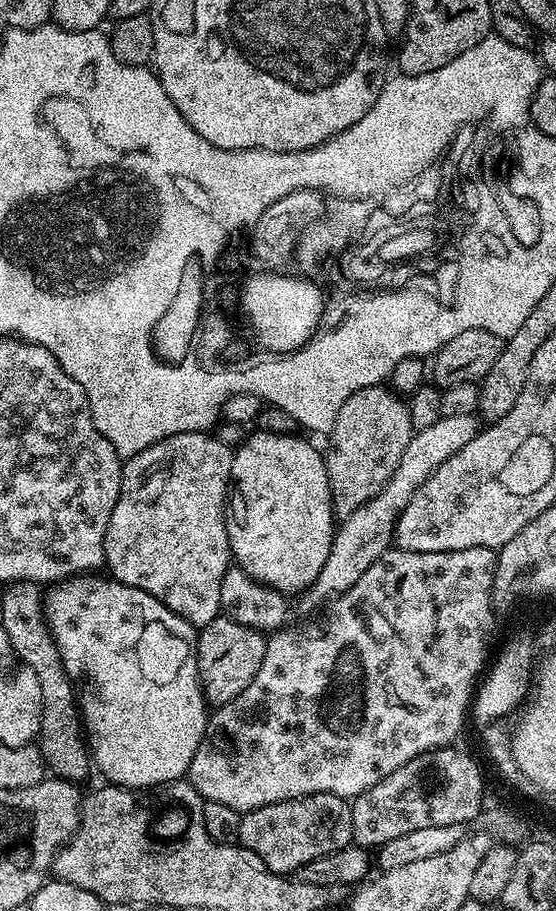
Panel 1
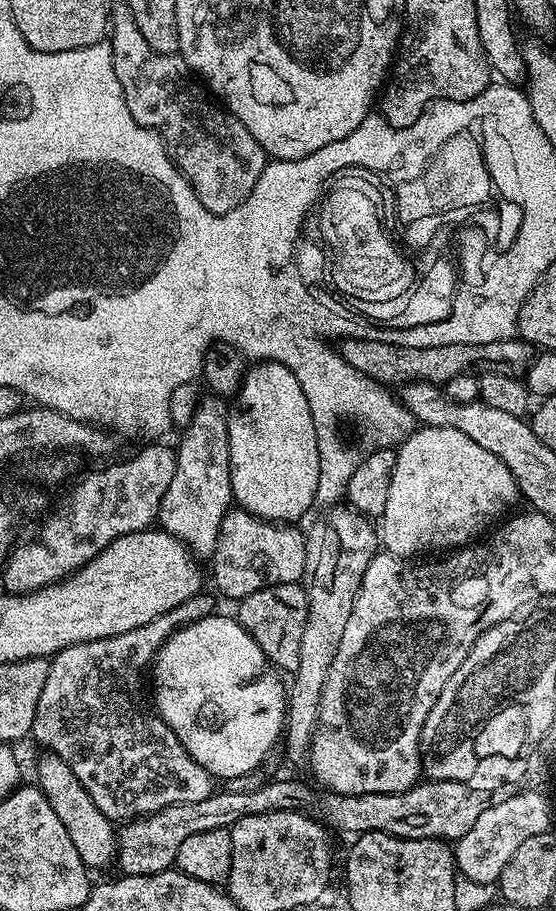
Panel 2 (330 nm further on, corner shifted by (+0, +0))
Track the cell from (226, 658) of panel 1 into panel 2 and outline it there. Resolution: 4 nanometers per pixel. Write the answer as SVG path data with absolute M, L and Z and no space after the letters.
M299 583L279 584L258 590L235 605L234 619L258 642L272 667L294 674L302 658L302 632L308 625L308 593Z

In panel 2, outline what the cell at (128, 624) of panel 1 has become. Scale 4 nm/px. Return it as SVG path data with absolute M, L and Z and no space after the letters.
M209 614L193 619L193 624L188 624L184 629L173 631L170 636L160 645L154 663L150 668L150 680L156 683L156 704L154 700L155 711L170 726L170 730L174 730L174 734L182 742L182 746L186 746L186 750L190 754L190 758L194 758L194 762L198 762L198 766L202 766L214 778L220 776L224 780L232 780L235 776L244 776L247 772L252 772L264 759L268 756L268 751L276 744L276 739L281 739L282 733L286 728L286 684L283 684L281 673L272 667L272 664L266 658L266 654L262 654L262 650L258 646L258 642L254 642L254 638L250 638L250 634L245 628L239 624L231 615L216 616L217 614Z

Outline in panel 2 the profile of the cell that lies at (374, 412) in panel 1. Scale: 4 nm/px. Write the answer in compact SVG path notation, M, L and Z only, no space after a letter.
M332 506L327 509L328 519L320 520L307 533L308 549L306 550L306 570L303 587L308 593L308 625L302 632L302 658L298 662L298 670L294 673L293 684L286 696L286 740L288 736L288 756L294 763L300 764L309 759L312 736L316 732L316 719L320 717L320 699L326 686L326 678L330 674L330 666L334 662L334 654L338 654L338 642L342 642L342 634L346 630L346 622L350 622L350 614L354 610L354 598L362 586L362 578L366 574L366 566L378 554L378 532L373 521L348 506Z

